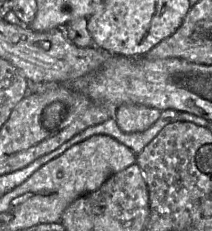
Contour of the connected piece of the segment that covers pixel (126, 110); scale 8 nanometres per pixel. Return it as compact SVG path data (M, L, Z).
M123 104L114 113L118 127L126 133L142 132L160 117L161 110L140 104Z

